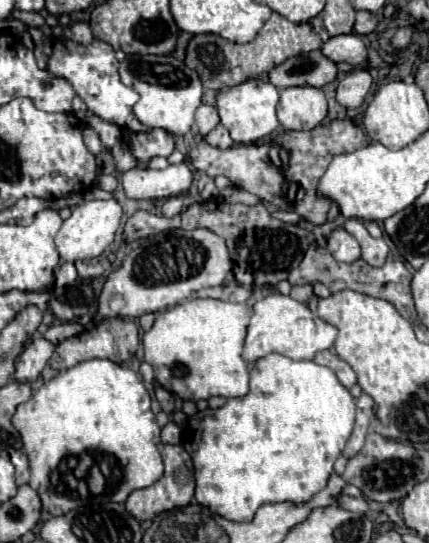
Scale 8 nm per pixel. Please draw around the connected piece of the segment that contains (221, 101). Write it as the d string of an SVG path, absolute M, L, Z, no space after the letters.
M246 80L238 86L222 90L216 100L216 106L218 106L220 122L228 128L232 140L238 144L252 144L262 138L272 136L278 130L280 126L276 118L278 102L280 102L280 92L276 86L264 80Z

